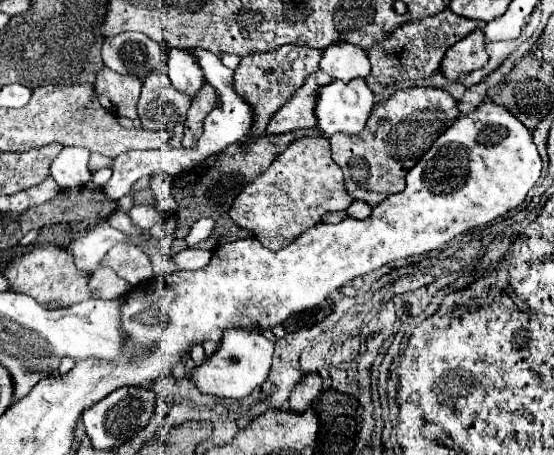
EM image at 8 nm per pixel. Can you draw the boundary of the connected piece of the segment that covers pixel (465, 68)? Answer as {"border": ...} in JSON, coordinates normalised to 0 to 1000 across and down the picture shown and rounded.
{"border":[[[859,64],[852,68],[852,77],[827,90],[805,112],[794,143],[794,160],[809,178],[823,178],[830,165],[852,160],[874,147],[877,138],[881,138],[881,116],[874,108],[874,73],[870,64]]]}

